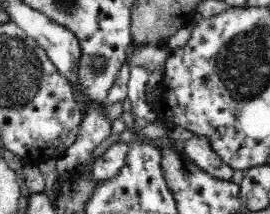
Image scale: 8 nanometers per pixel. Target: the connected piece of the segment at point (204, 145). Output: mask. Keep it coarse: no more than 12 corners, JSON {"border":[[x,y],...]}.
{"border":[[194,134],[181,147],[197,167],[231,181],[235,169],[213,151],[209,137]]}

